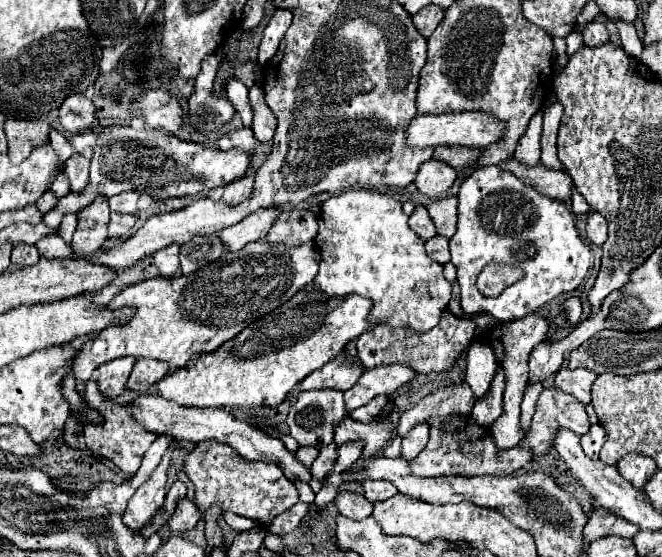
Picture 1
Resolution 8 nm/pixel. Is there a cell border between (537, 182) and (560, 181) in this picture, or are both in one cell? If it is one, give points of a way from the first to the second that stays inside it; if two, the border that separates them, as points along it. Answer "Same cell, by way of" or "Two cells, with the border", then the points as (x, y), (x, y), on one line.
Same cell, by way of (548, 180)

